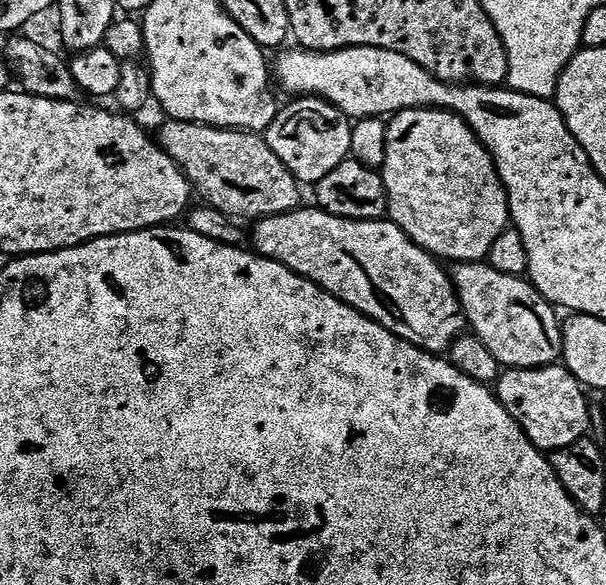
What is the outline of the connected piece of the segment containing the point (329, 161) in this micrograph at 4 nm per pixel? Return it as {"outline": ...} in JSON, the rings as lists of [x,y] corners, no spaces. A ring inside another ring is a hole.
{"outline":[[[312,95],[293,99],[289,106],[278,108],[277,117],[269,124],[263,136],[265,142],[279,155],[279,159],[297,178],[298,182],[316,183],[323,179],[323,175],[331,175],[339,163],[343,163],[350,156],[351,131],[350,118],[340,109],[336,109],[327,100]]]}

